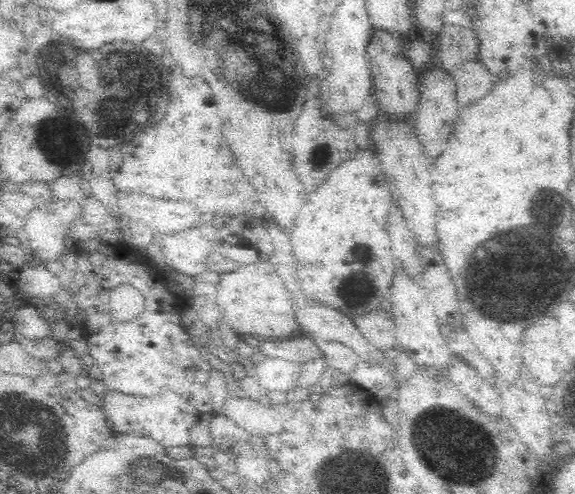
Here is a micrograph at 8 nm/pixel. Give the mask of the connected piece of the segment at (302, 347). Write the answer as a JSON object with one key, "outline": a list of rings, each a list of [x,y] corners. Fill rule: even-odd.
{"outline":[[[309,338],[287,339],[289,342],[269,342],[269,346],[261,346],[265,350],[254,350],[255,353],[264,353],[271,358],[279,356],[285,360],[297,360],[297,362],[307,362],[313,358],[319,358],[321,346],[317,348]]]}

